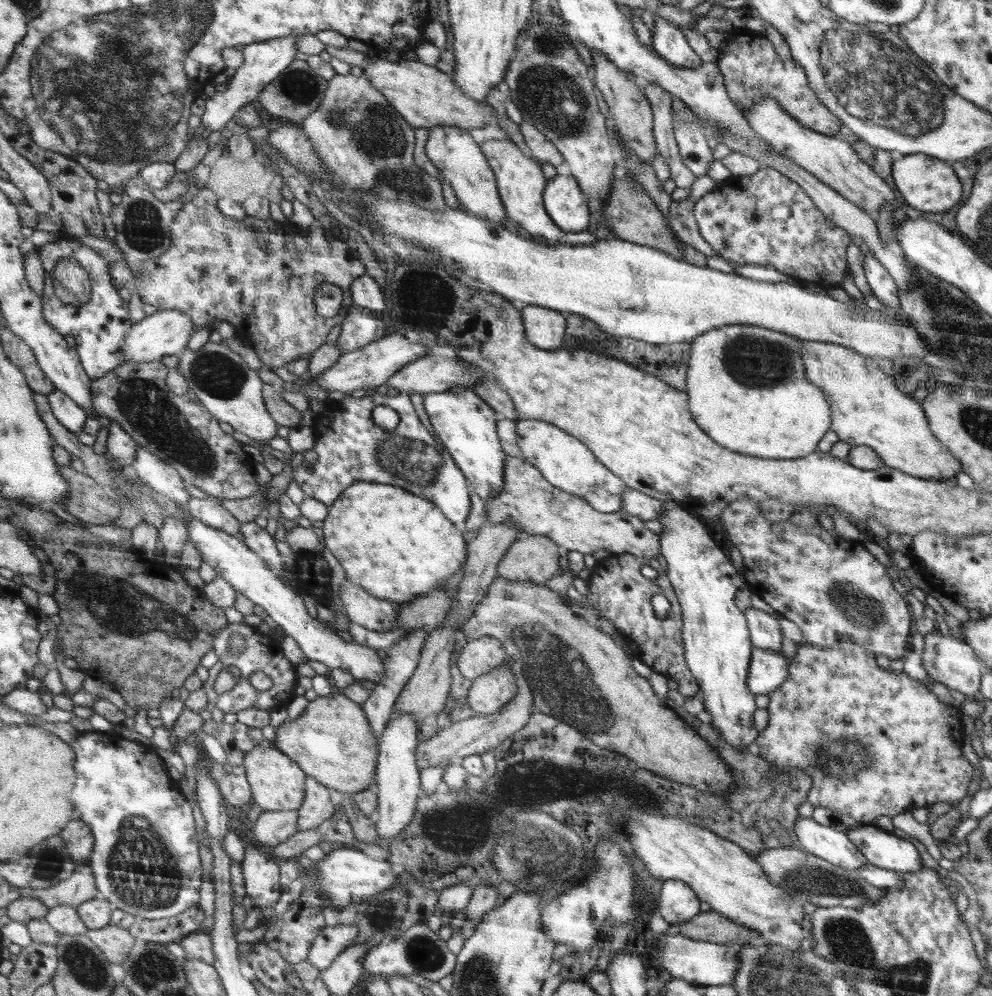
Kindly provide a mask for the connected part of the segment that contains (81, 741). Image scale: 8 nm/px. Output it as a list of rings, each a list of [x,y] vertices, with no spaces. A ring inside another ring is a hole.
[[[93,730],[82,734],[71,745],[77,750],[78,760],[78,782],[72,798],[76,798],[81,818],[89,822],[95,832],[95,852],[90,865],[97,878],[100,896],[109,900],[113,910],[122,910],[142,920],[167,920],[199,905],[204,868],[197,838],[198,824],[188,796],[180,781],[172,780],[166,762],[152,745],[129,741],[115,730]]]

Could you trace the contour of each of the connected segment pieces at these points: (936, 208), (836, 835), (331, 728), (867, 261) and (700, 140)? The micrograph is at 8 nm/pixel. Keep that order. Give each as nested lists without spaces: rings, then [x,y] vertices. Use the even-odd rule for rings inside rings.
[[[912,154],[893,162],[891,174],[897,192],[904,198],[904,202],[912,208],[924,212],[944,212],[950,210],[960,200],[962,186],[954,170],[946,161],[928,156],[928,154]]]
[[[799,818],[796,834],[804,851],[840,865],[850,872],[867,864],[867,858],[848,838],[848,834],[835,827],[824,826],[814,818]]]
[[[340,692],[318,697],[296,720],[286,720],[276,729],[274,746],[298,763],[308,778],[346,795],[363,791],[373,784],[379,759],[379,741],[373,735],[363,706]]]
[[[869,252],[864,254],[863,268],[866,279],[868,279],[868,285],[870,285],[870,290],[872,291],[872,296],[876,296],[879,302],[889,308],[900,307],[899,290],[892,276],[888,274],[887,268],[884,268],[884,265],[874,254]]]
[[[673,96],[671,110],[674,112],[675,141],[679,148],[682,164],[698,178],[706,176],[714,162],[712,150],[708,146],[709,131],[700,127],[694,113],[677,96]]]

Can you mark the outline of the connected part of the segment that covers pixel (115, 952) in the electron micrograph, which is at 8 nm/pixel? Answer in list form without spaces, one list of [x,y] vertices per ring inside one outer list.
[[[117,925],[89,929],[86,934],[100,946],[113,963],[120,965],[130,956],[134,945],[138,942],[137,936],[134,936],[129,929],[123,929]]]

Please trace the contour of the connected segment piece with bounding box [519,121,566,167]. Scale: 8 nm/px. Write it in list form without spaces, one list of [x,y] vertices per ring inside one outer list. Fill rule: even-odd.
[[[524,121],[519,124],[519,128],[524,136],[527,153],[536,162],[546,162],[546,164],[557,167],[566,161],[555,143],[549,142],[543,131],[538,130],[532,123]]]

